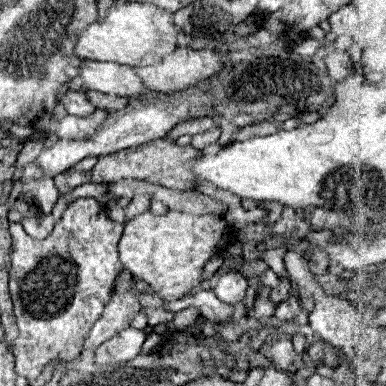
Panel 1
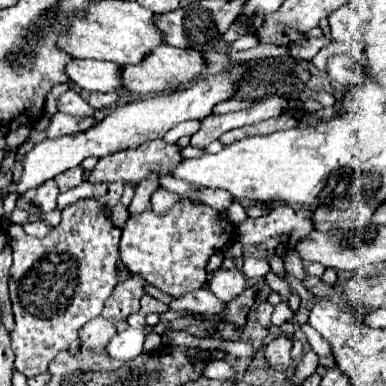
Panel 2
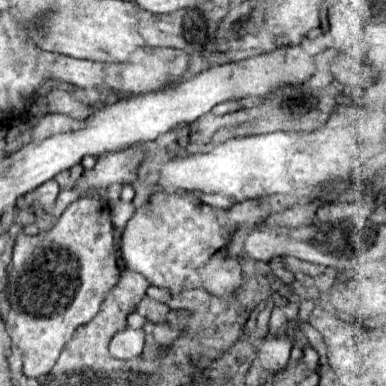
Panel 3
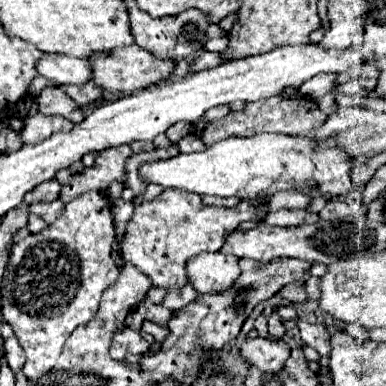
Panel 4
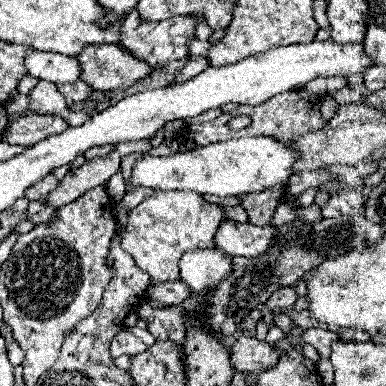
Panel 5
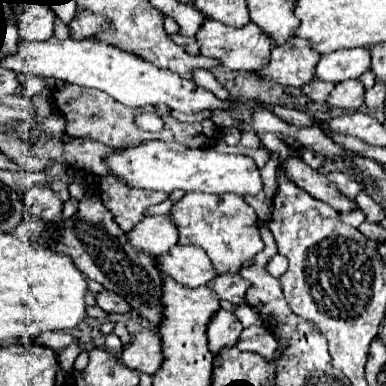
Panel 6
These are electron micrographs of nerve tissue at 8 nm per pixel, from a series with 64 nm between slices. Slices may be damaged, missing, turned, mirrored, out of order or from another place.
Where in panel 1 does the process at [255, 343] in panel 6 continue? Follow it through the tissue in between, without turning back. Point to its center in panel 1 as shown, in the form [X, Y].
[117, 351]

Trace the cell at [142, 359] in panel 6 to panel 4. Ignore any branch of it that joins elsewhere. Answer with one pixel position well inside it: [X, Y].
[271, 355]

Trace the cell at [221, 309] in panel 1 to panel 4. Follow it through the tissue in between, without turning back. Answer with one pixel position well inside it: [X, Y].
[178, 298]

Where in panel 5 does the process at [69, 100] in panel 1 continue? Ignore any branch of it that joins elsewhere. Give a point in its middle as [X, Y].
[46, 99]

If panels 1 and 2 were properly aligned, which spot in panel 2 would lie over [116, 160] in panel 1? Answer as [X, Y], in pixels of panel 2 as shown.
[116, 160]

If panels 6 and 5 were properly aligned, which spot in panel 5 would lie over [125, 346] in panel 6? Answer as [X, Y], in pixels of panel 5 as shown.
[260, 346]

